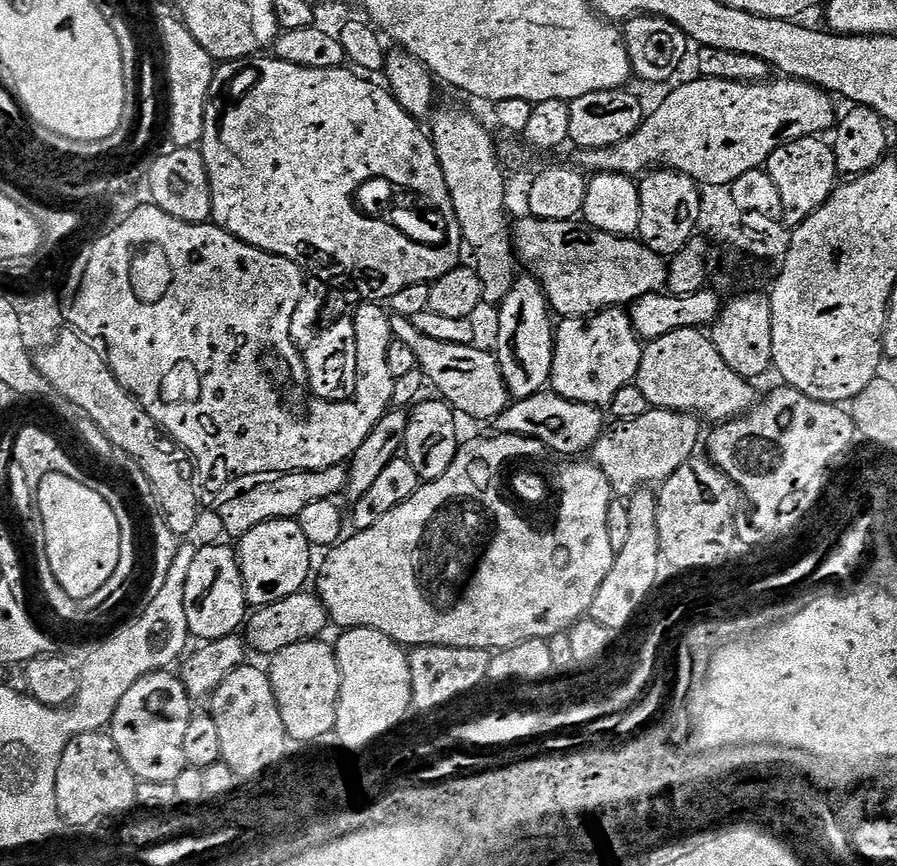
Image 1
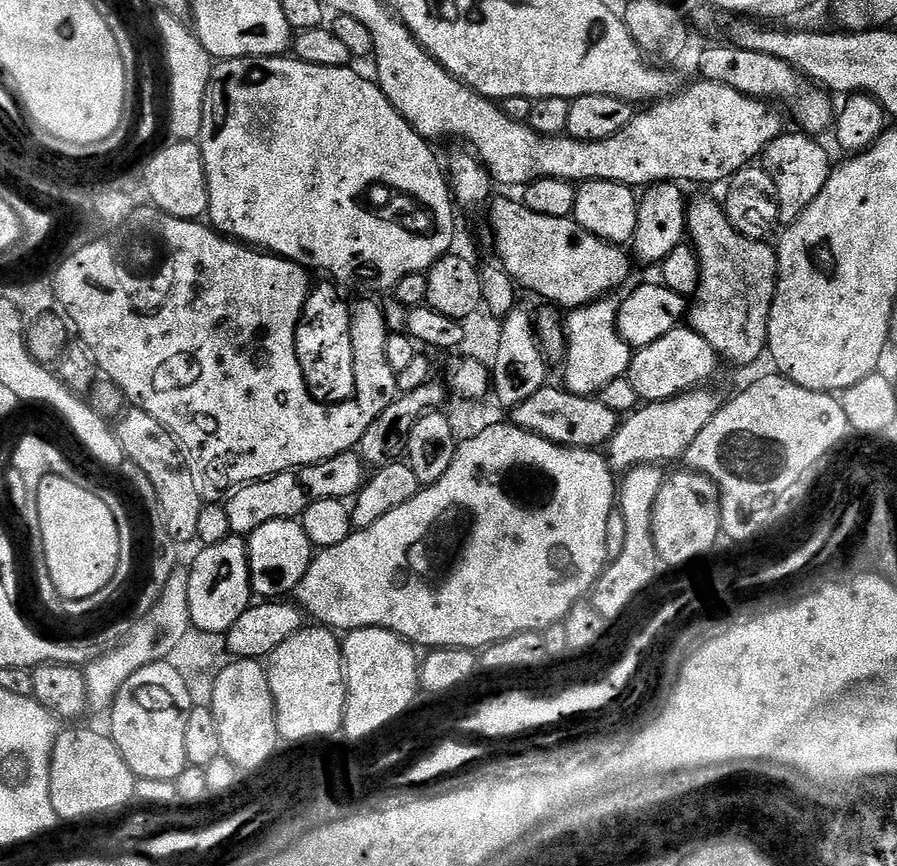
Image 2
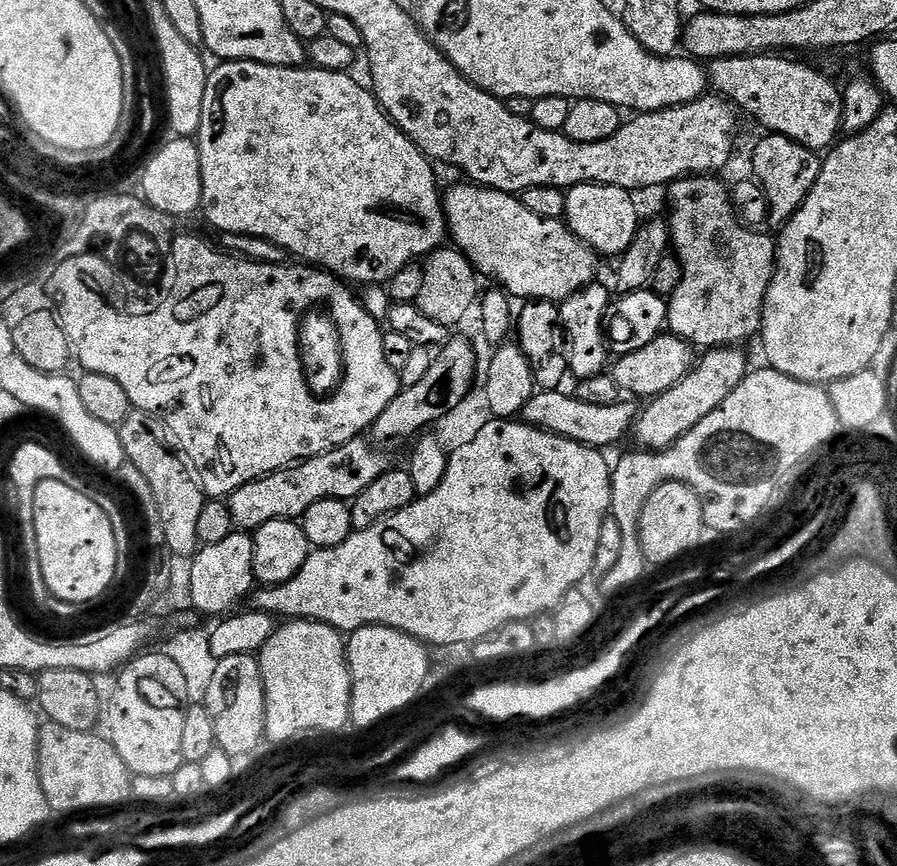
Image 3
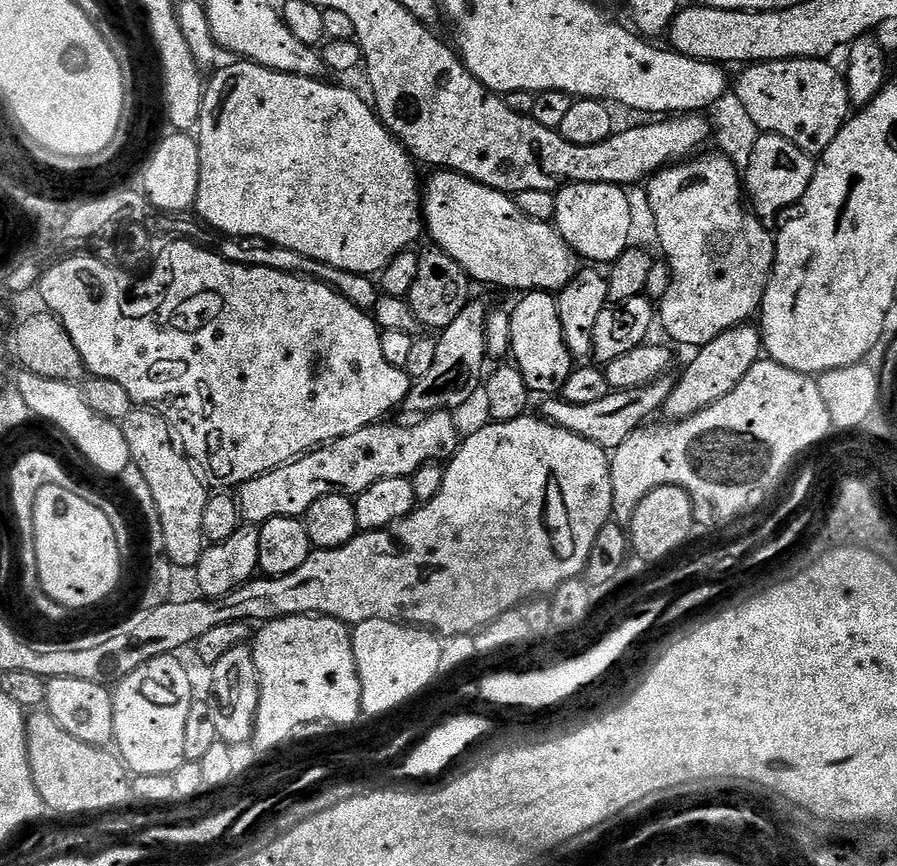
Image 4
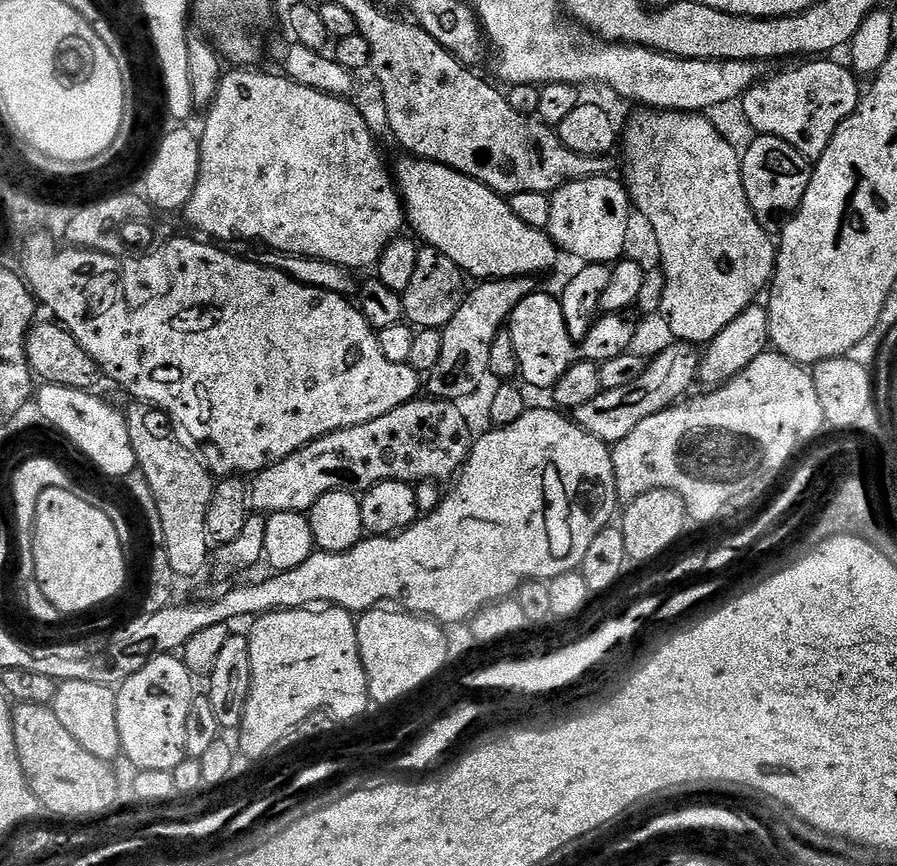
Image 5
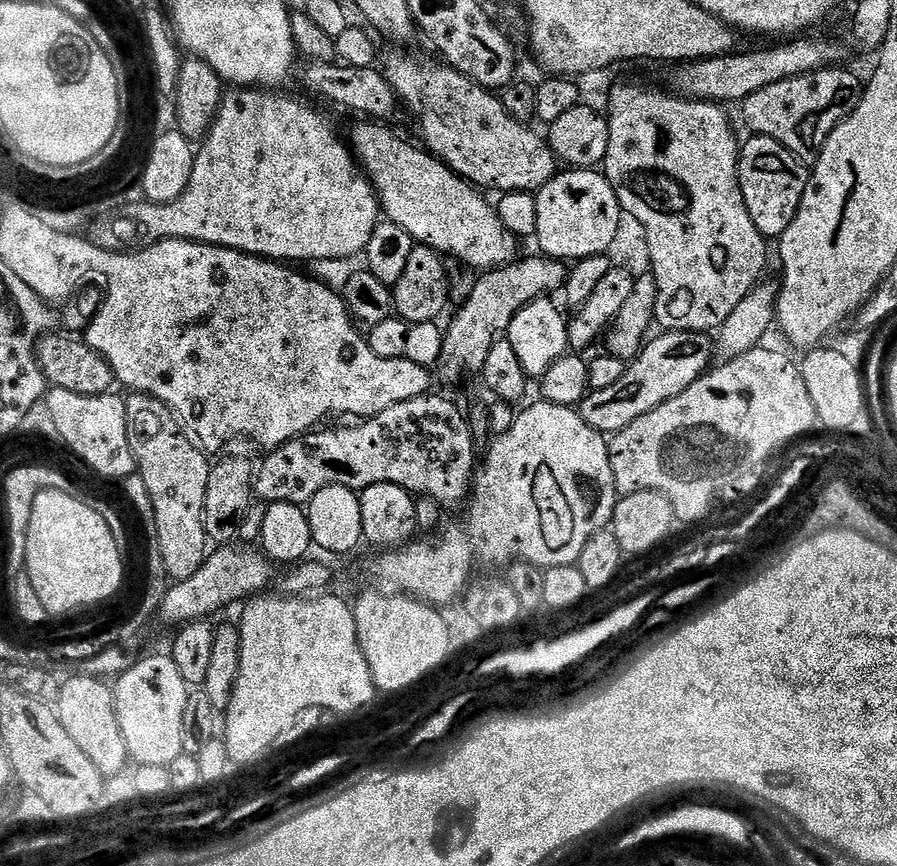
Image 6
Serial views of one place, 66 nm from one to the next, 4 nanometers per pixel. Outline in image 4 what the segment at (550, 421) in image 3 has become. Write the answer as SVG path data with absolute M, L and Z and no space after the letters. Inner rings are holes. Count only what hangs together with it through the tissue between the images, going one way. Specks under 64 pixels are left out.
M668 378L655 380L652 384L634 390L611 391L601 401L581 406L566 403L562 398L549 397L541 403L543 406L540 412L552 424L570 430L571 433L576 433L605 450L614 450L626 440L629 434L645 427L651 421L648 419L655 412L659 413L663 409L666 398L670 398L672 385L673 381Z

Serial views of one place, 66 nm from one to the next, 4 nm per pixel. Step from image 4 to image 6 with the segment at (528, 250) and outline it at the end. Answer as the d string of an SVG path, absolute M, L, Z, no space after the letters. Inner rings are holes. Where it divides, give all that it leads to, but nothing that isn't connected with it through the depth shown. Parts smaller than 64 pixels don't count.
M368 123L370 124L360 124L353 130L350 147L363 168L364 175L372 184L372 189L376 191L387 223L402 226L402 230L406 230L406 234L410 234L410 238L417 244L425 244L427 248L433 248L435 252L449 257L452 255L454 259L461 260L472 268L491 270L509 263L511 256L508 255L512 252L513 241L506 226L502 226L495 207L480 197L483 196L481 189L469 184L464 177L452 171L423 147L415 148L402 137L395 136L390 129L383 128L383 123Z

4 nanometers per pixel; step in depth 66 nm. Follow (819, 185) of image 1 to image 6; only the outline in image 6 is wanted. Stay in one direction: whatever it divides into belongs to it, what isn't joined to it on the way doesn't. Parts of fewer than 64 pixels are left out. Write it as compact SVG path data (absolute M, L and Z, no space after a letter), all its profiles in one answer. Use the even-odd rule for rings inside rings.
M755 134L749 137L748 141L743 141L738 161L742 198L746 202L746 210L750 210L750 222L758 226L764 237L778 238L798 214L810 172L804 161L799 160L774 138Z

